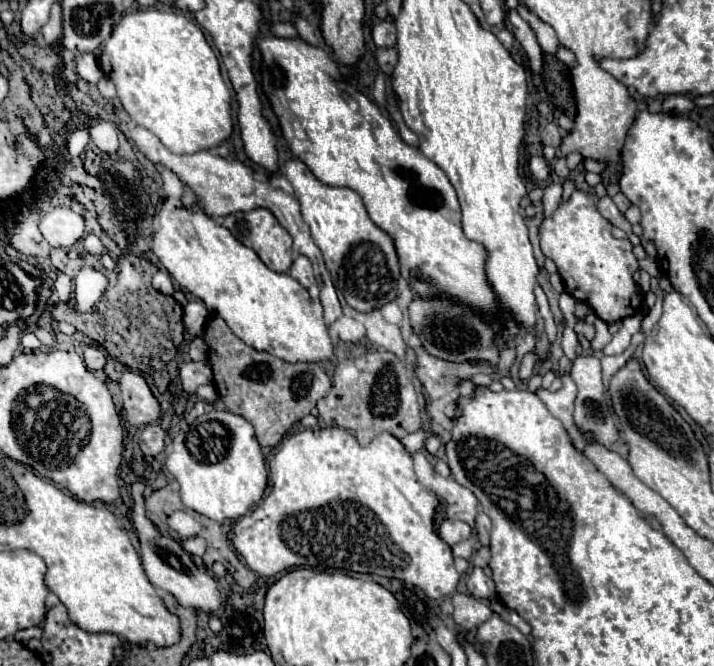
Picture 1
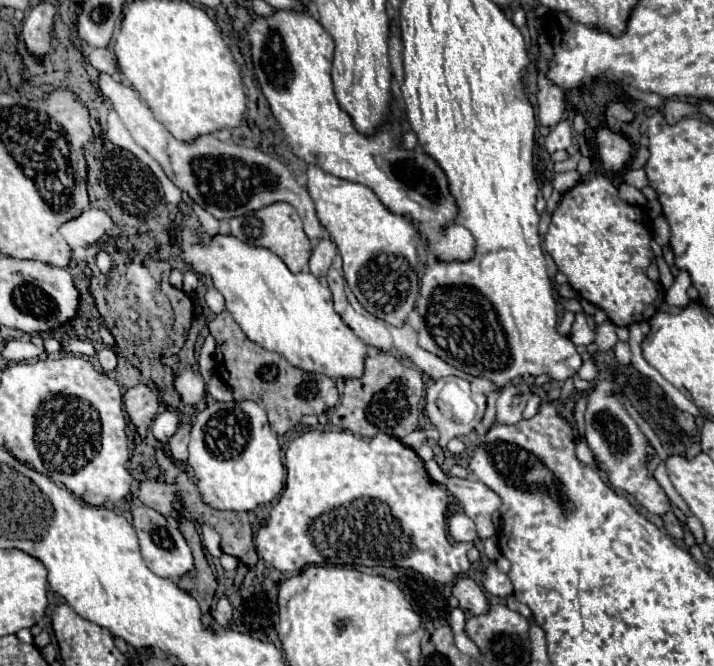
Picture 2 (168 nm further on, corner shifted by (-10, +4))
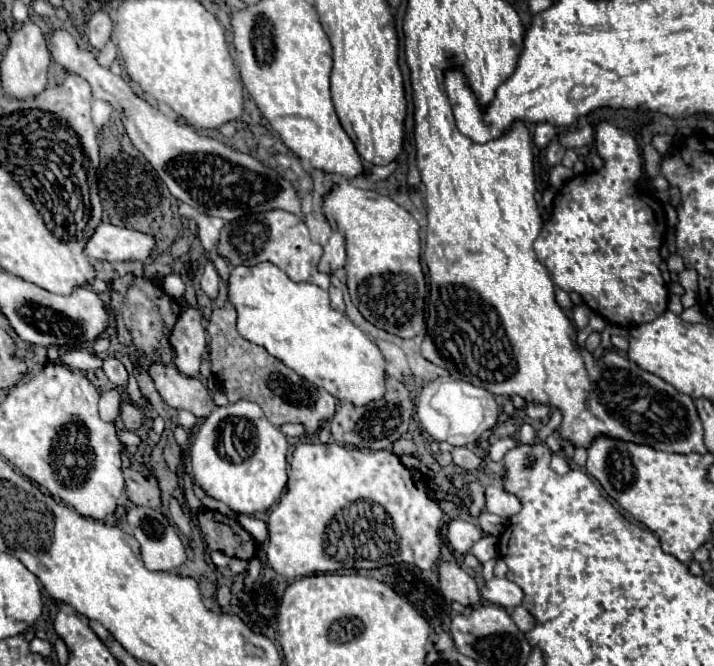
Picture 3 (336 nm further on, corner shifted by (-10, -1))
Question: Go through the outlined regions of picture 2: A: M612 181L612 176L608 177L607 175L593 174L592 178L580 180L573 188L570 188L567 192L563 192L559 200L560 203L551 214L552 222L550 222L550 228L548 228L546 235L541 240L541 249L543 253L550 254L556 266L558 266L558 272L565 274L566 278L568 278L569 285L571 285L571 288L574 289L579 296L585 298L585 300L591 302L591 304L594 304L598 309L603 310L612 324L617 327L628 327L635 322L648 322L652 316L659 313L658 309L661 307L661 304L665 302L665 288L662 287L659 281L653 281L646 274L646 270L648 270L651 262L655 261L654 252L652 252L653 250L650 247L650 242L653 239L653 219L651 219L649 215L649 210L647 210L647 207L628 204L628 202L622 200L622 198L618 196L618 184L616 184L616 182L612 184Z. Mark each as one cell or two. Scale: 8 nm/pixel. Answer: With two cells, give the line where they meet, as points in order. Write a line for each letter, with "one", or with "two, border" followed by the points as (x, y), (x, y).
A: one

